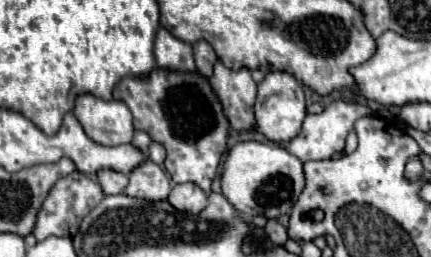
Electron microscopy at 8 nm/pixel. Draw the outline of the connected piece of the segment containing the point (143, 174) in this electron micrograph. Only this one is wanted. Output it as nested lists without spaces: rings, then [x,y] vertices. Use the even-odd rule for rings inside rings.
[[[146,160],[130,172],[130,184],[124,188],[124,194],[158,202],[166,200],[170,190],[172,186],[168,174],[152,160]]]

